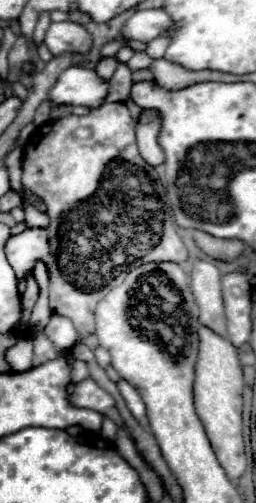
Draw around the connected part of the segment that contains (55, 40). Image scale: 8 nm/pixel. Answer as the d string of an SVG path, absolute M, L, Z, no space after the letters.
M70 20L66 22L52 22L46 38L44 38L48 50L54 56L60 56L64 52L74 52L74 54L88 54L92 50L92 36L90 32L80 26L74 24Z

